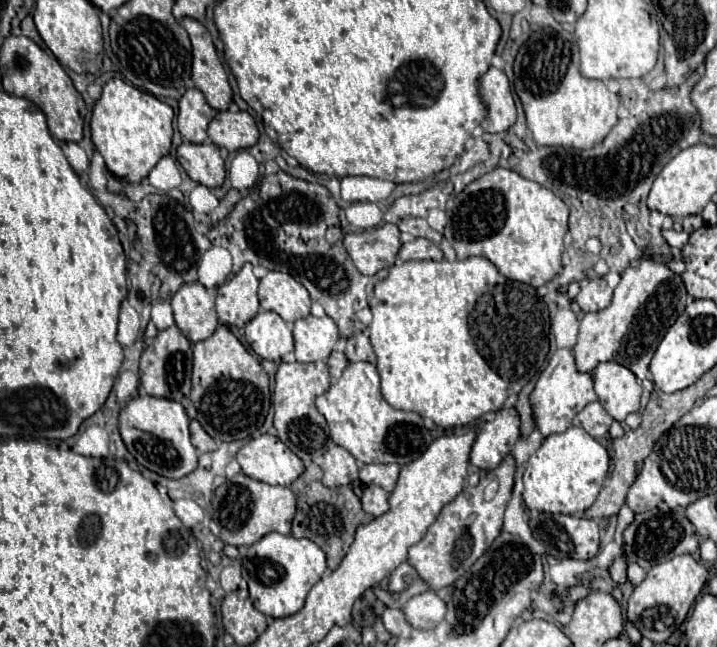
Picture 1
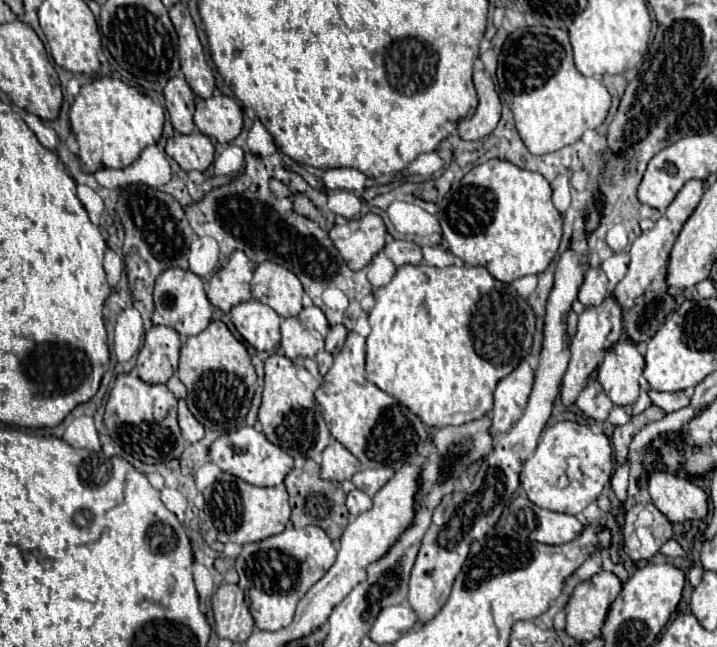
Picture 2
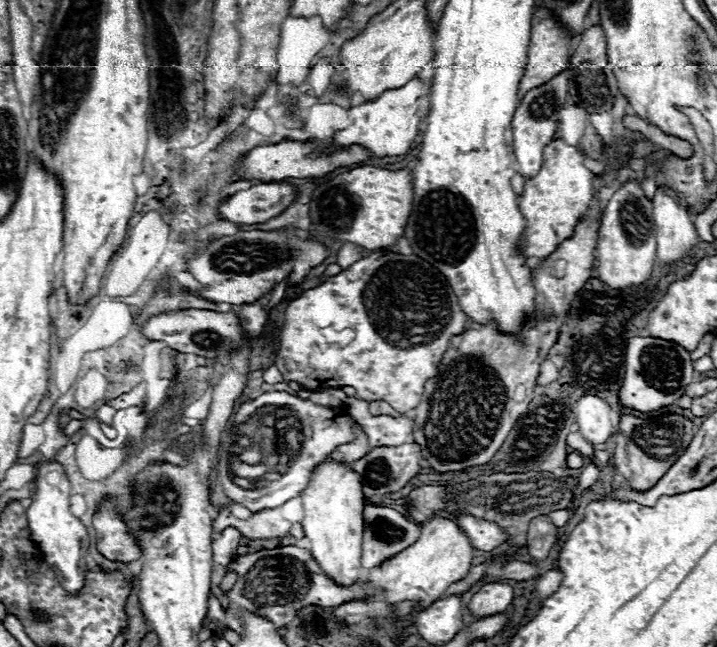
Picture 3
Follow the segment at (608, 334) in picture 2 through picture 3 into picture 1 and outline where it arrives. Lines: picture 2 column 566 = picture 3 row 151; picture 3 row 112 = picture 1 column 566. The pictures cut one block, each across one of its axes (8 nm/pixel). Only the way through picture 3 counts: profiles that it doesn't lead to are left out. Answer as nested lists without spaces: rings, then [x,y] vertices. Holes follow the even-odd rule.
[[[562,348],[556,350],[552,360],[548,362],[546,370],[540,374],[536,388],[530,396],[532,408],[534,408],[534,418],[538,422],[538,428],[544,436],[550,436],[554,432],[564,432],[570,424],[572,418],[594,400],[594,382],[590,372],[578,372],[576,362],[574,362],[574,352],[572,348]]]

